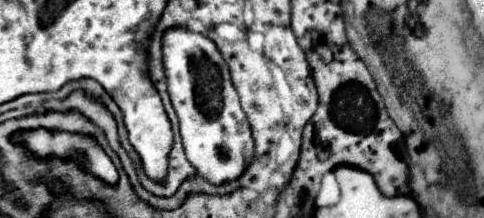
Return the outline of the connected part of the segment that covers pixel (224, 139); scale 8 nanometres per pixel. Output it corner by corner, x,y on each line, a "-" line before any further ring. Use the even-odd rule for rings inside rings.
173,28
173,30
167,30
163,36
163,64
165,64
169,96
171,96
173,108
179,116
181,138
183,138
187,160
195,166
198,175
215,186
237,180
253,160
255,142
251,136
247,116
239,104
237,90
231,84
229,68
221,56
221,52
217,50
217,46
213,44
213,40
209,36
191,32
185,28
177,28
177,30

